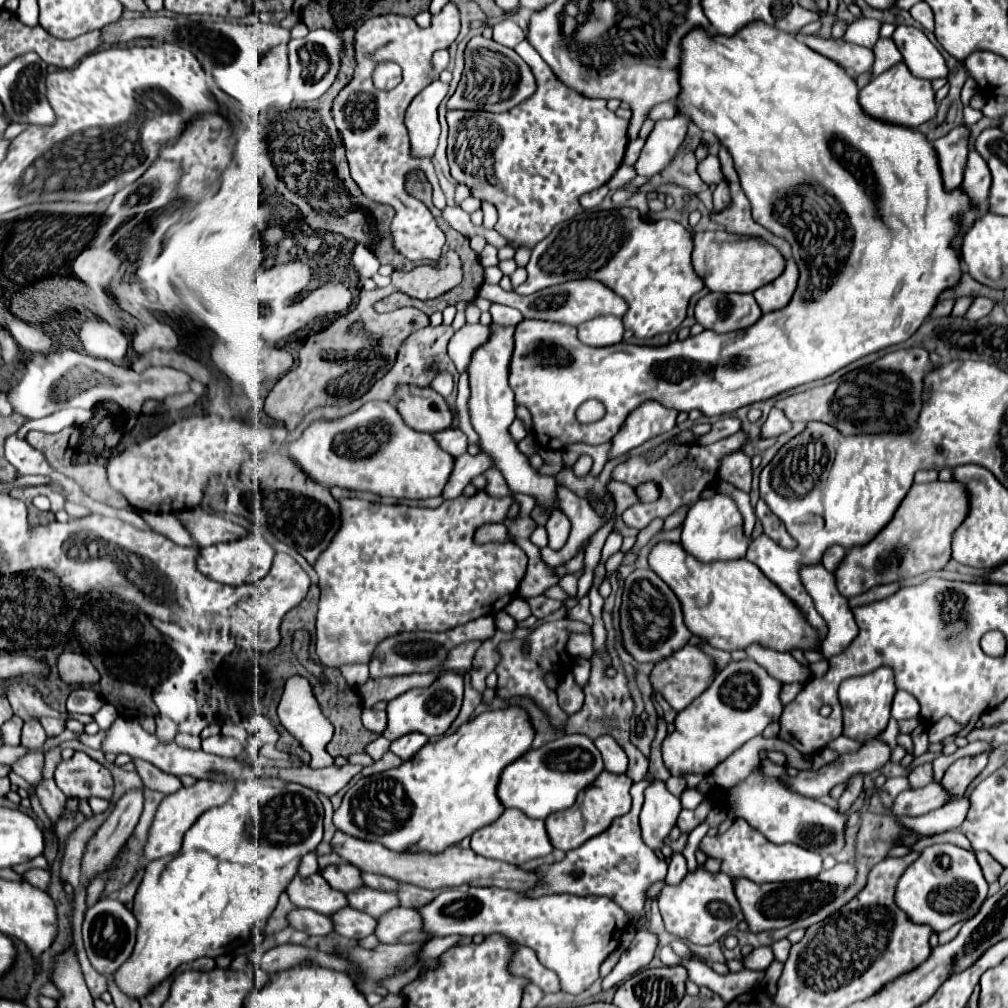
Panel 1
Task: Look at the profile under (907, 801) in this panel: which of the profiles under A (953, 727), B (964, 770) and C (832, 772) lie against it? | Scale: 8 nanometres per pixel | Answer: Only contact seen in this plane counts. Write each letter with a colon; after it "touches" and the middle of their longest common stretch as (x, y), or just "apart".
A: apart
B: touches (947, 790)
C: apart

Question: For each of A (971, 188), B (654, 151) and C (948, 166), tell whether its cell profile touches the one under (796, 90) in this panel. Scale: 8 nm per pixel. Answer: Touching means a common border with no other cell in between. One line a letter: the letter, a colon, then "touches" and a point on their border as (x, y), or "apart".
A: touches (969, 199)
B: touches (685, 116)
C: touches (940, 171)

